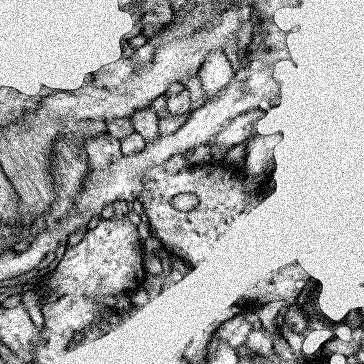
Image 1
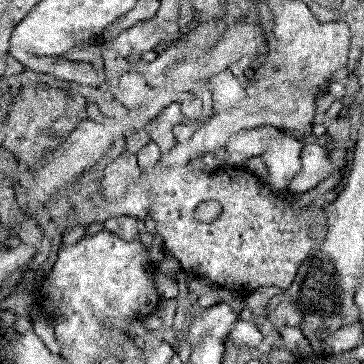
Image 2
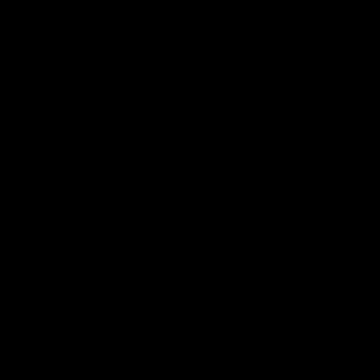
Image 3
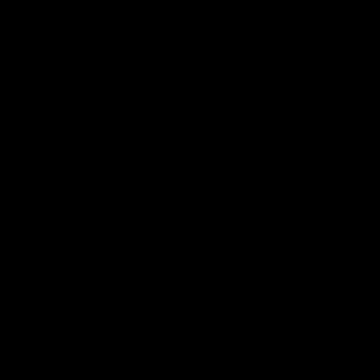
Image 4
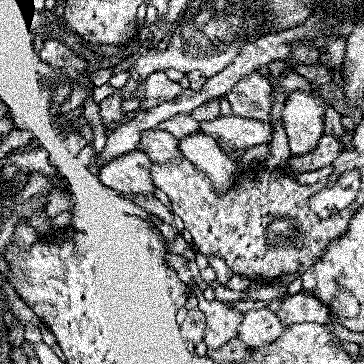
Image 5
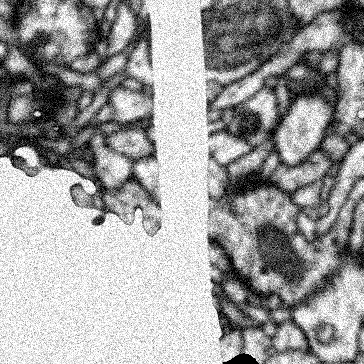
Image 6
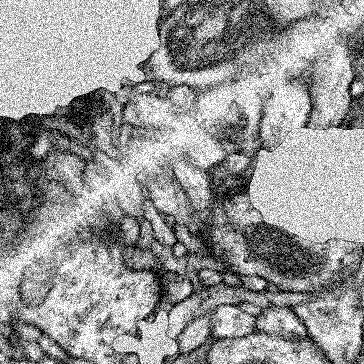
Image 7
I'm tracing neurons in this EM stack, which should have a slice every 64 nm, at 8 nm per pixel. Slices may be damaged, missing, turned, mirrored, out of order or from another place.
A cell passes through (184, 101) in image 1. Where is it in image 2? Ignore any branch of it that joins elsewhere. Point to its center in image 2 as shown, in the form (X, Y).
(192, 108)

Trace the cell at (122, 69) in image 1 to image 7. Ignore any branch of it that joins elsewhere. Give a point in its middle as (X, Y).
(153, 111)

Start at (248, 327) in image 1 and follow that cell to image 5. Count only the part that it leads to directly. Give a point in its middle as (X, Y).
(222, 324)

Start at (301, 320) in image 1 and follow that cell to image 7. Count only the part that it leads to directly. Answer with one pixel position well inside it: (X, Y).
(282, 323)

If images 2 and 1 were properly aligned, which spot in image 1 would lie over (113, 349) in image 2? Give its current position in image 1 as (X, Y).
(98, 323)

